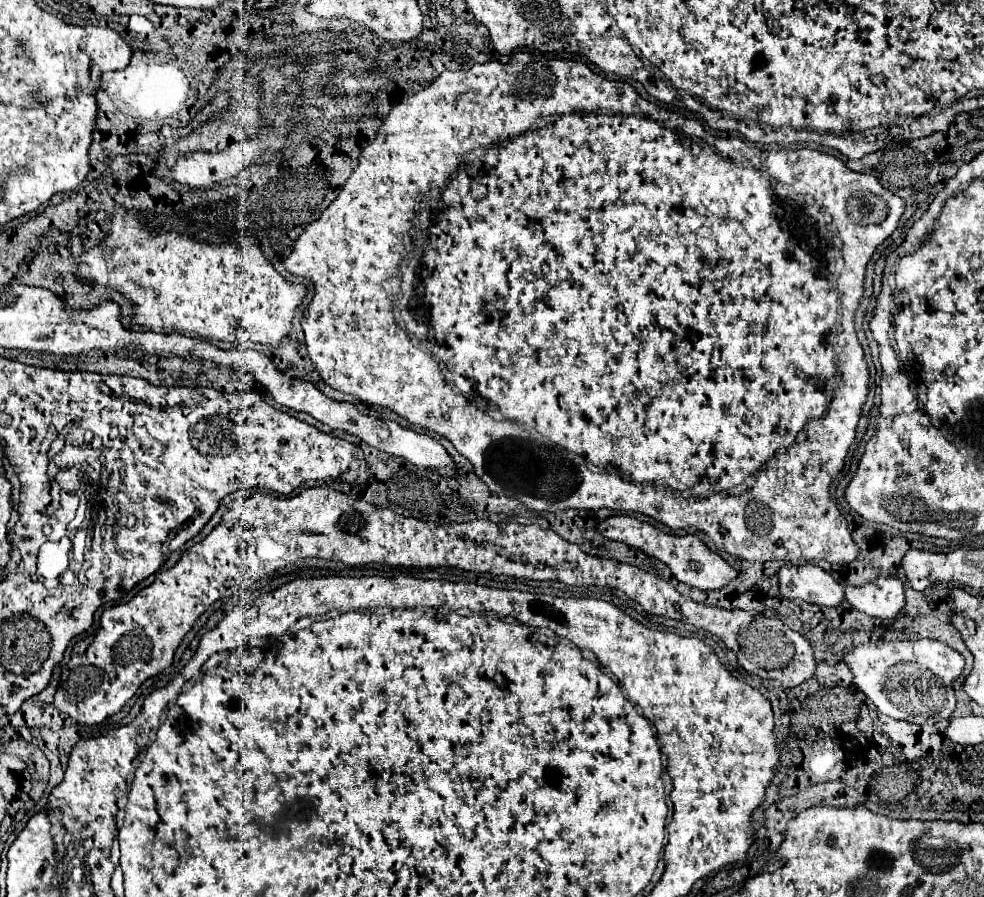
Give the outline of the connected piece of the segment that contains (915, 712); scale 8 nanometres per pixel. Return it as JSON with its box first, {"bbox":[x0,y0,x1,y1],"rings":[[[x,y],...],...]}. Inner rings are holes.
{"bbox":[844,641,964,725],"rings":[[[894,641],[882,645],[858,645],[844,653],[844,663],[852,669],[854,685],[880,713],[892,719],[904,719],[916,725],[950,719],[956,707],[952,681],[962,673],[964,659],[942,641]]]}

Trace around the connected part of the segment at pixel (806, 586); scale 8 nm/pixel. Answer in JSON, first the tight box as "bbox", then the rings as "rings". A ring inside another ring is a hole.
{"bbox":[778,563,844,607],"rings":[[[812,563],[782,567],[778,571],[778,581],[780,593],[788,599],[808,601],[826,607],[834,607],[844,599],[844,587],[836,583],[830,573]]]}

